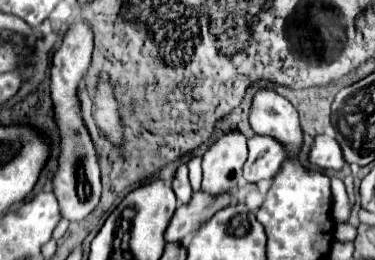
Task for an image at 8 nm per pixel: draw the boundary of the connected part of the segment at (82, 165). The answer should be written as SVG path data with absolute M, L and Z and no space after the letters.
M80 18L74 24L68 26L60 48L54 52L54 58L52 58L50 92L52 92L52 100L54 100L54 114L56 114L56 120L58 120L60 146L62 146L60 168L54 176L54 194L60 202L62 218L66 218L70 222L82 222L100 204L100 192L102 192L96 150L94 150L94 144L88 136L88 130L86 130L86 126L84 126L84 122L78 114L80 104L78 104L78 96L76 96L78 84L80 84L84 72L90 66L92 48L94 48L92 28L88 26L86 20Z

